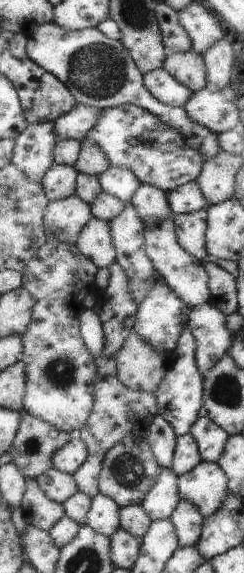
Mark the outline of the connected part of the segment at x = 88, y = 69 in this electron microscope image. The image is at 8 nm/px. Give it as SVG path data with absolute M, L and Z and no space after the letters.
M57 21L46 23L46 25L41 25L34 35L29 36L29 54L44 69L61 78L73 90L80 104L92 105L100 109L124 104L141 105L144 109L161 117L162 121L168 125L179 129L188 139L190 147L204 153L206 161L222 153L223 147L220 147L218 133L194 121L185 107L172 107L156 99L146 87L145 73L136 63L130 49L123 41L111 39L100 29L70 31Z

